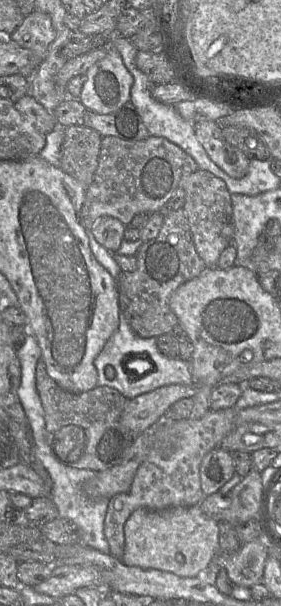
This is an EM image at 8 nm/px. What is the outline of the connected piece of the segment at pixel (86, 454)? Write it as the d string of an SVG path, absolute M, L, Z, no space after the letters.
M42 358L36 365L36 388L45 412L47 443L60 463L99 472L123 460L136 438L120 422L130 399L109 386L96 386L81 393L64 390L49 376Z

